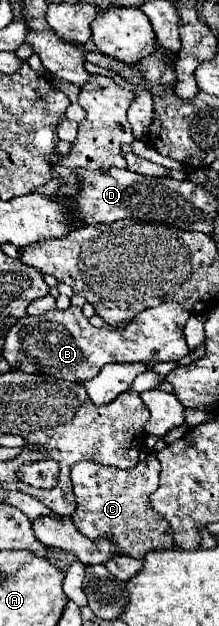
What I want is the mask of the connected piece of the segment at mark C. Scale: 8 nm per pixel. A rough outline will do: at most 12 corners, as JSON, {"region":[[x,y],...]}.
{"region":[[160,462],[72,466],[78,530],[118,556],[174,546],[152,506]]}

